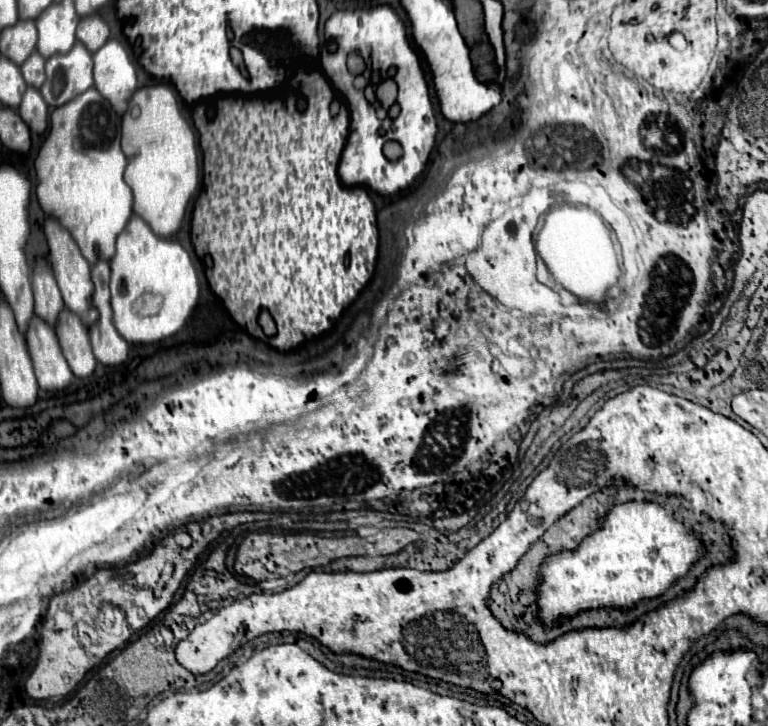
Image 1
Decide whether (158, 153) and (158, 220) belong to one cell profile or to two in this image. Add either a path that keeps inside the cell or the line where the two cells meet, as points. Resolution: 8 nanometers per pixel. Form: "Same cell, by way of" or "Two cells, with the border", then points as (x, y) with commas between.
Same cell, by way of (153, 188)

